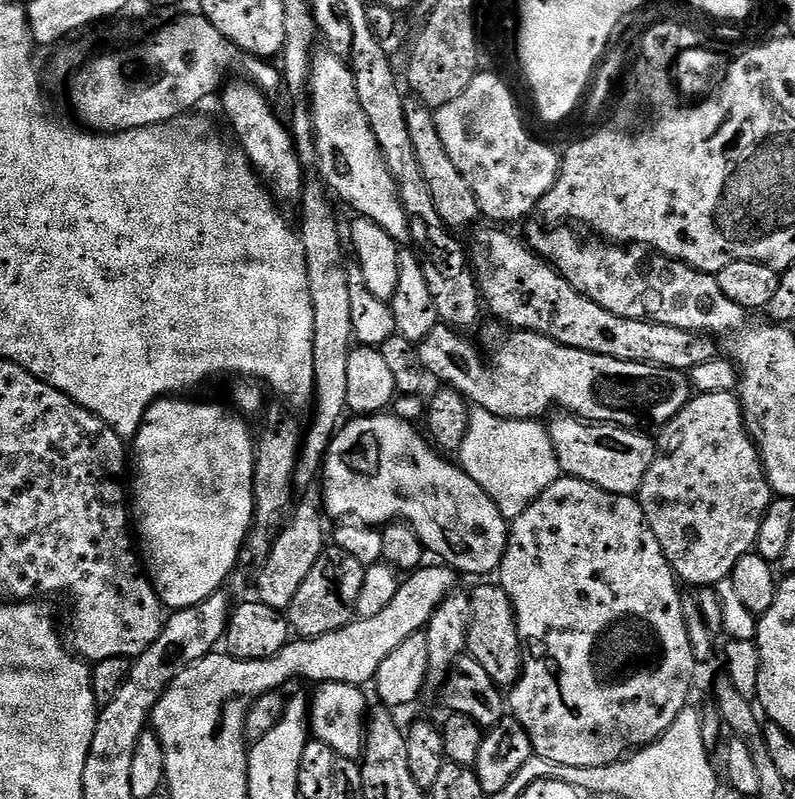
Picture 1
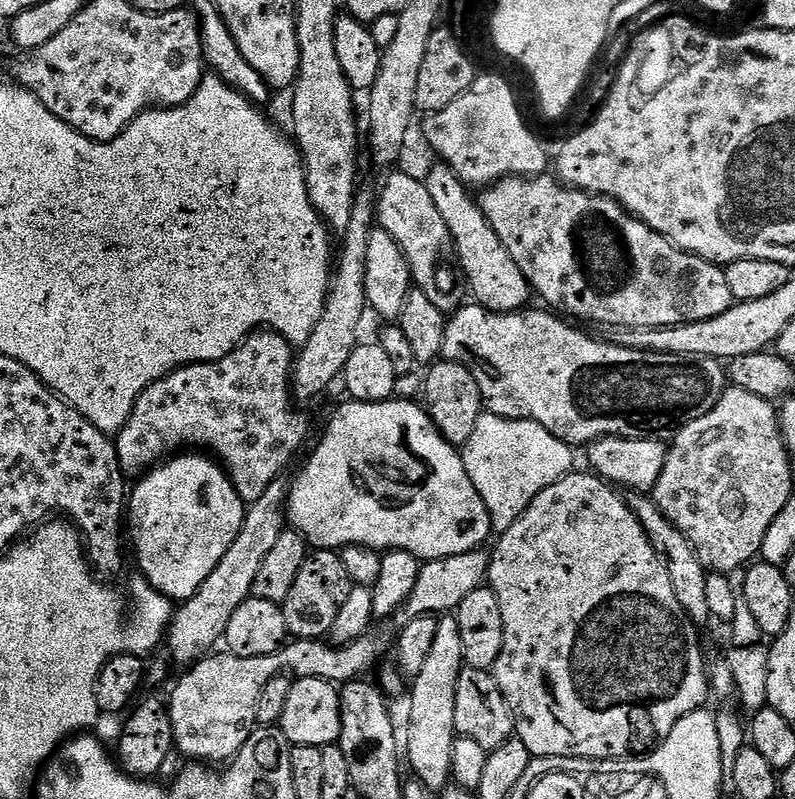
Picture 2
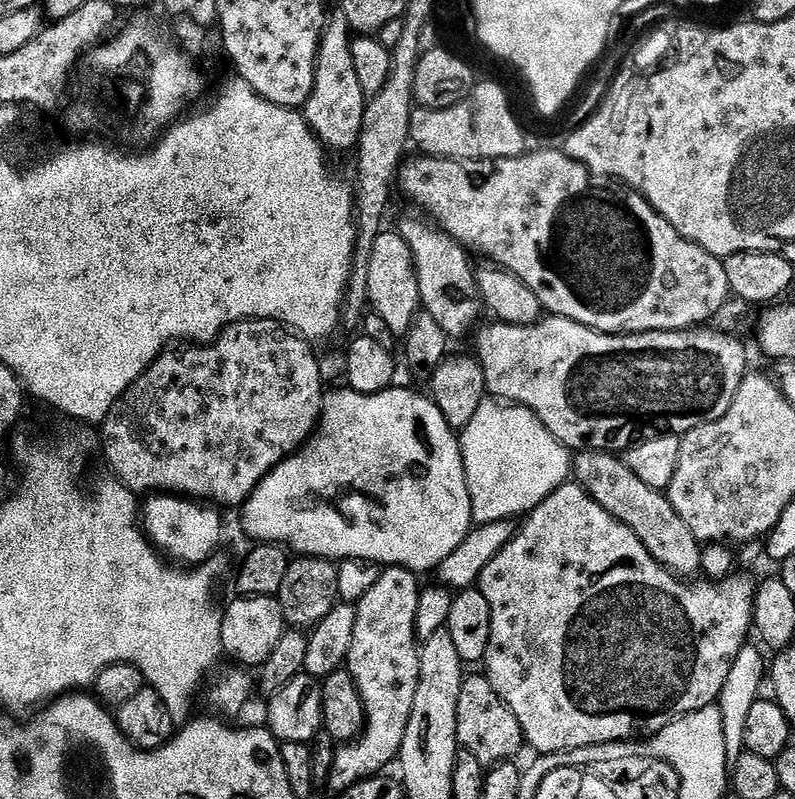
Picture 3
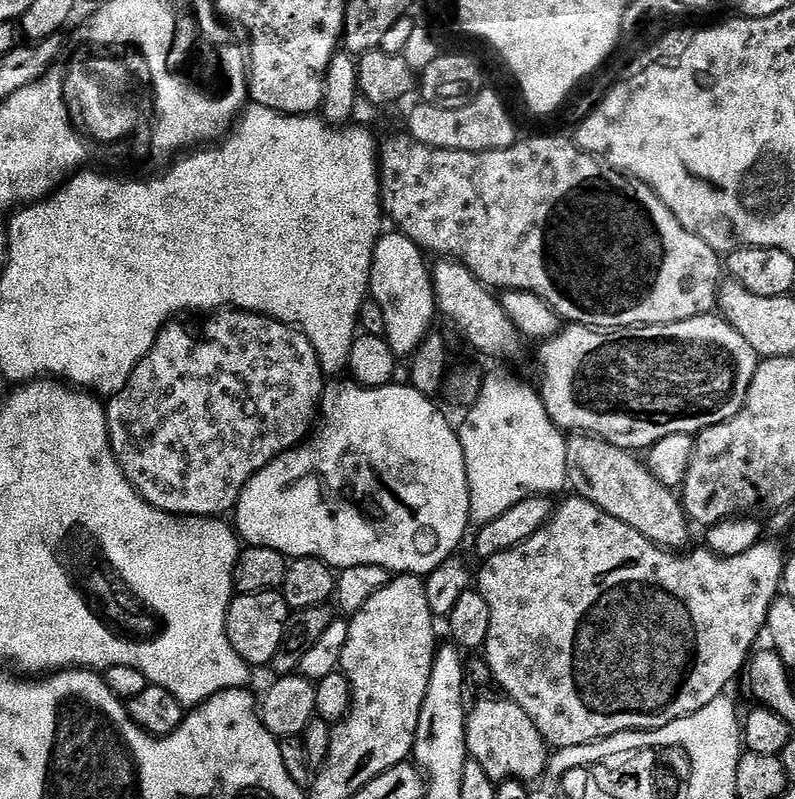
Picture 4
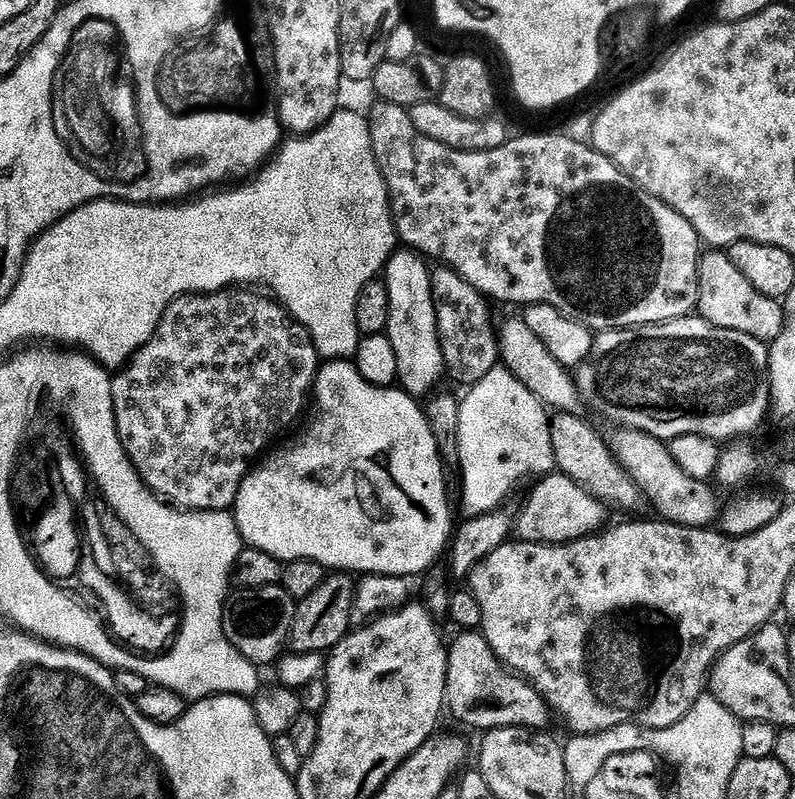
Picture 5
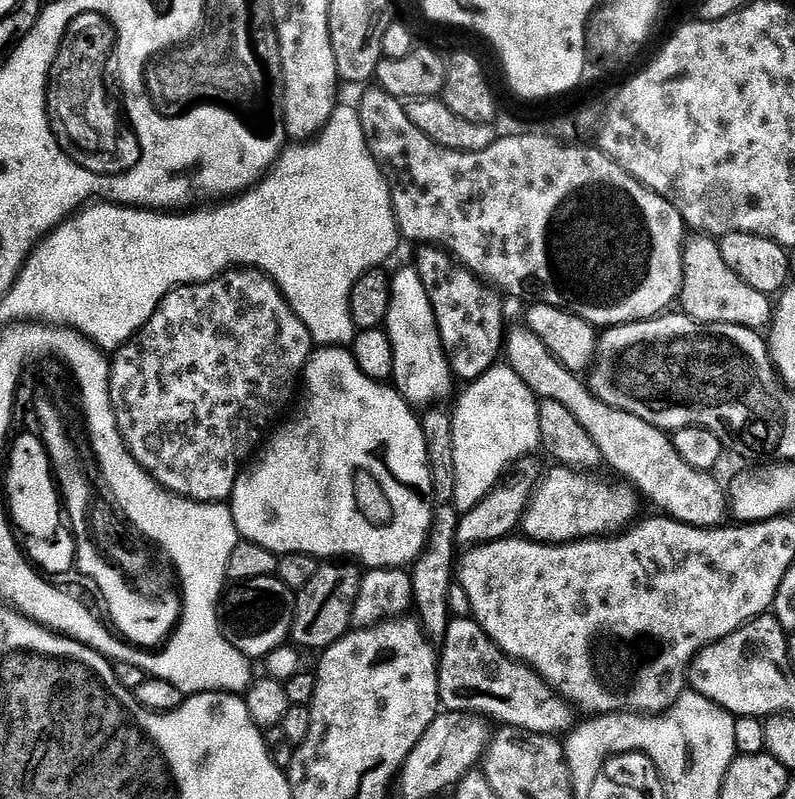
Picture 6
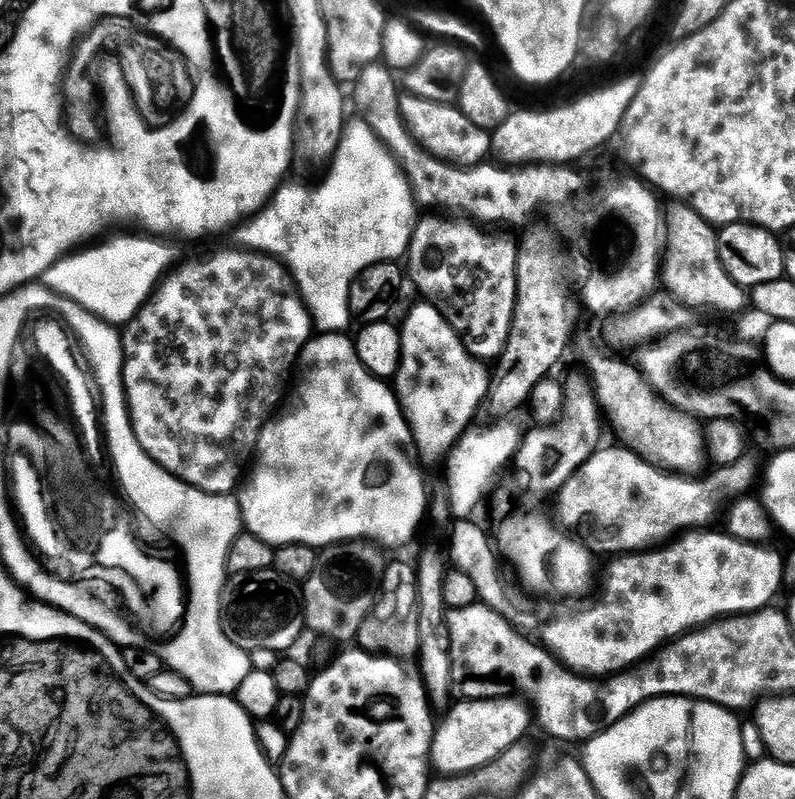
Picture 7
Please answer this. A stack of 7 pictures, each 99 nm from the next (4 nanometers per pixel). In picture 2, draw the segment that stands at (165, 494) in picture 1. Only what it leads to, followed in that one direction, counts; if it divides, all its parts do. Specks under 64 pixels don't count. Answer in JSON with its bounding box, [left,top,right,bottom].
[126,454,246,602]

